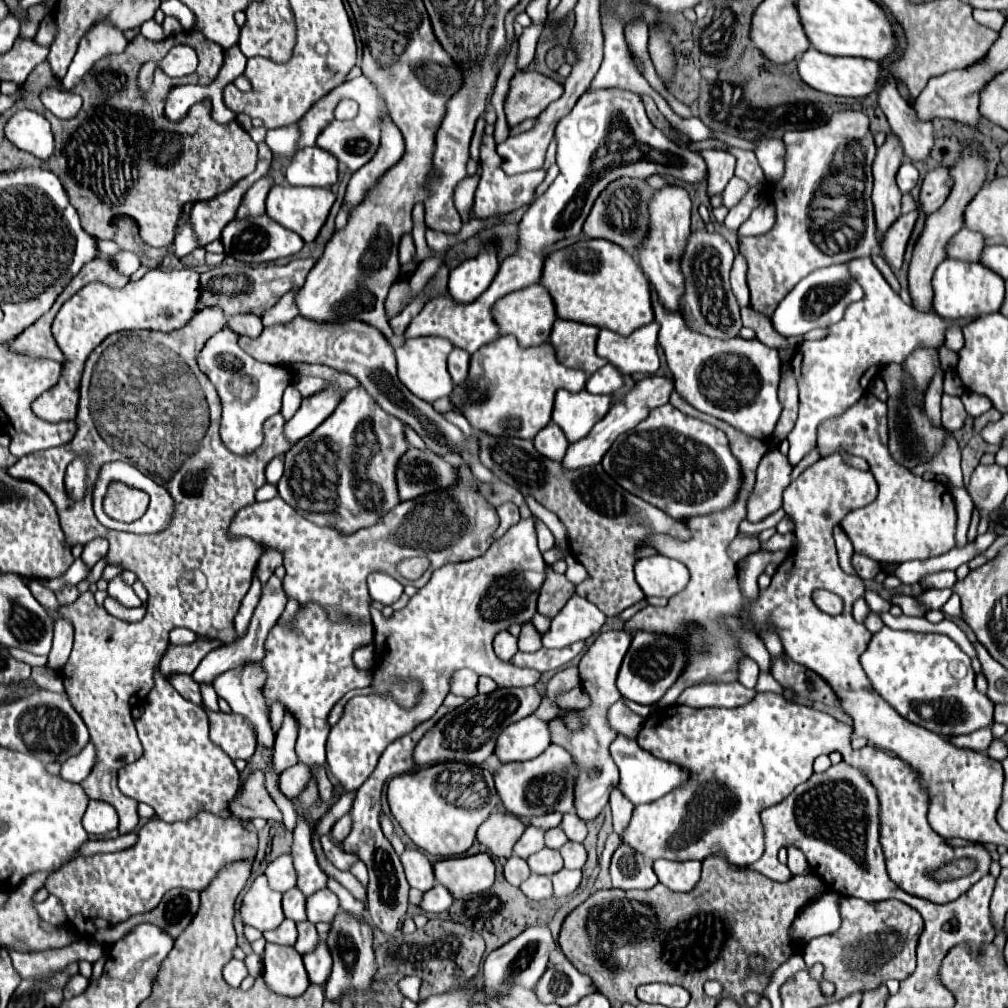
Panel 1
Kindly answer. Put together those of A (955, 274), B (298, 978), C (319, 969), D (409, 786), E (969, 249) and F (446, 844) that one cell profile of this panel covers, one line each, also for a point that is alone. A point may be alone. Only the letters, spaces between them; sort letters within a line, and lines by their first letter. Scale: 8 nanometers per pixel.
A
B
C
D F
E

